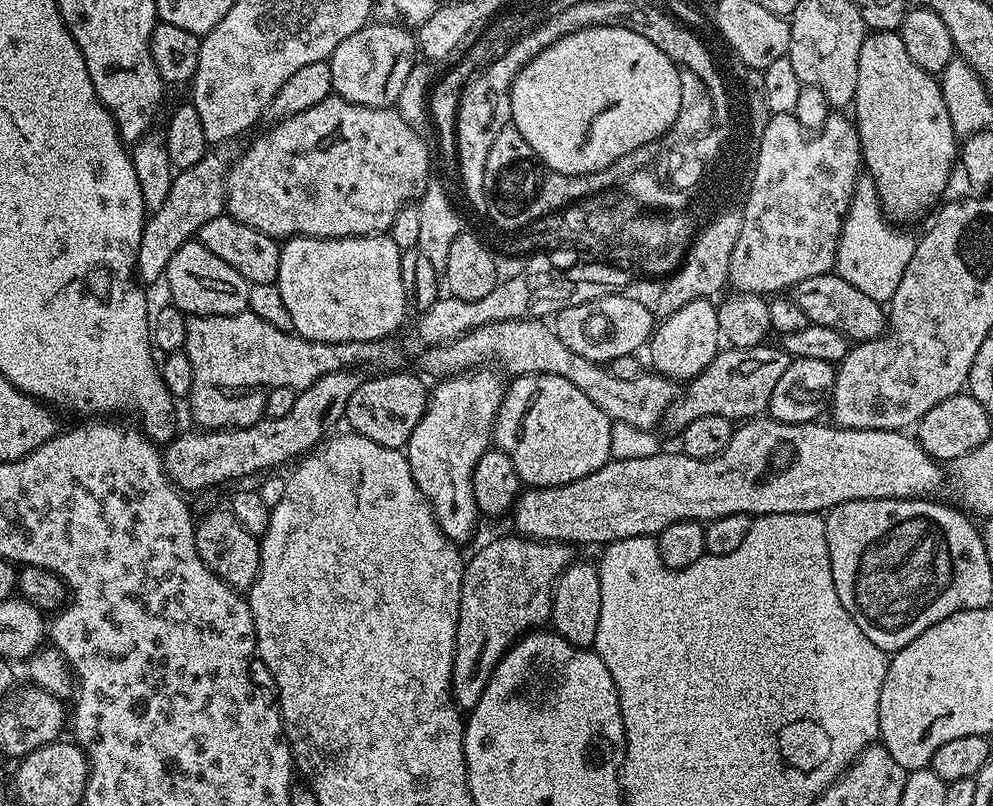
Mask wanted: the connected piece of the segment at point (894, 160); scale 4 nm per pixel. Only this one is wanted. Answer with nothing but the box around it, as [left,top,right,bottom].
[854,31,958,222]

